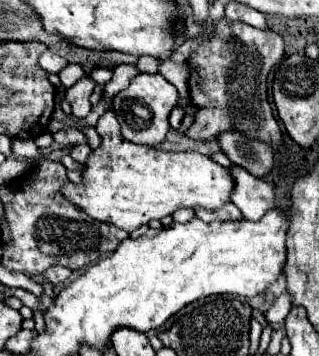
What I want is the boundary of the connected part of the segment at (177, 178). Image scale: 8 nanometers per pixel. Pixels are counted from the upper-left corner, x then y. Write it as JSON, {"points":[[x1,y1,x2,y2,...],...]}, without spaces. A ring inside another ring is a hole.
{"points":[[109,108,97,122,97,132,103,140,103,144,93,150,91,158,85,162,83,170,83,182,65,186,63,194,81,210,89,212,91,218,97,218,101,222,111,222,117,228,125,232,137,230,141,224,147,224,149,220,163,216,171,216,179,208,205,208,205,210,219,210,229,202,229,168,219,166,211,156,199,154,199,152,163,152,155,150,151,146,139,146,121,136,121,126,117,122,115,110]]}

